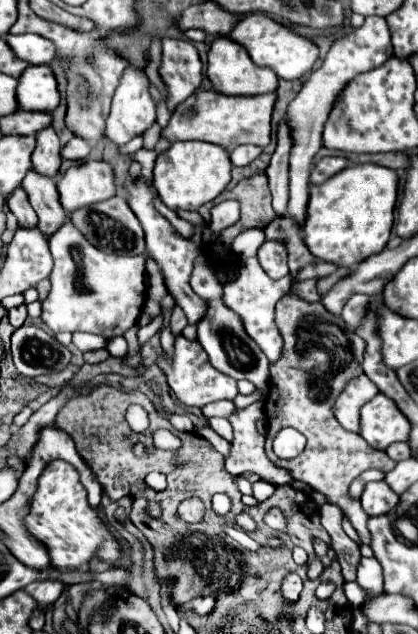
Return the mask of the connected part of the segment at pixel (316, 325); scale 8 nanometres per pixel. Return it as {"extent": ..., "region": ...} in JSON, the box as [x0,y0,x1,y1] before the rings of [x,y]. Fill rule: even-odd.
{"extent":[266,292,396,544],"region":[[[288,292],[284,298],[280,298],[276,306],[276,324],[284,338],[284,354],[278,362],[270,364],[272,390],[266,400],[266,454],[276,466],[288,468],[296,480],[324,494],[330,504],[340,506],[344,516],[358,532],[358,538],[368,544],[368,516],[362,510],[360,501],[350,500],[348,496],[350,470],[364,472],[368,468],[378,468],[382,472],[388,472],[396,466],[396,462],[386,452],[366,446],[366,442],[362,442],[362,436],[342,428],[332,410],[346,384],[362,374],[366,342],[342,320],[342,316],[328,312],[322,302],[306,302],[294,292]],[[286,426],[296,428],[306,436],[304,452],[292,460],[282,460],[272,450],[274,436]]]}

